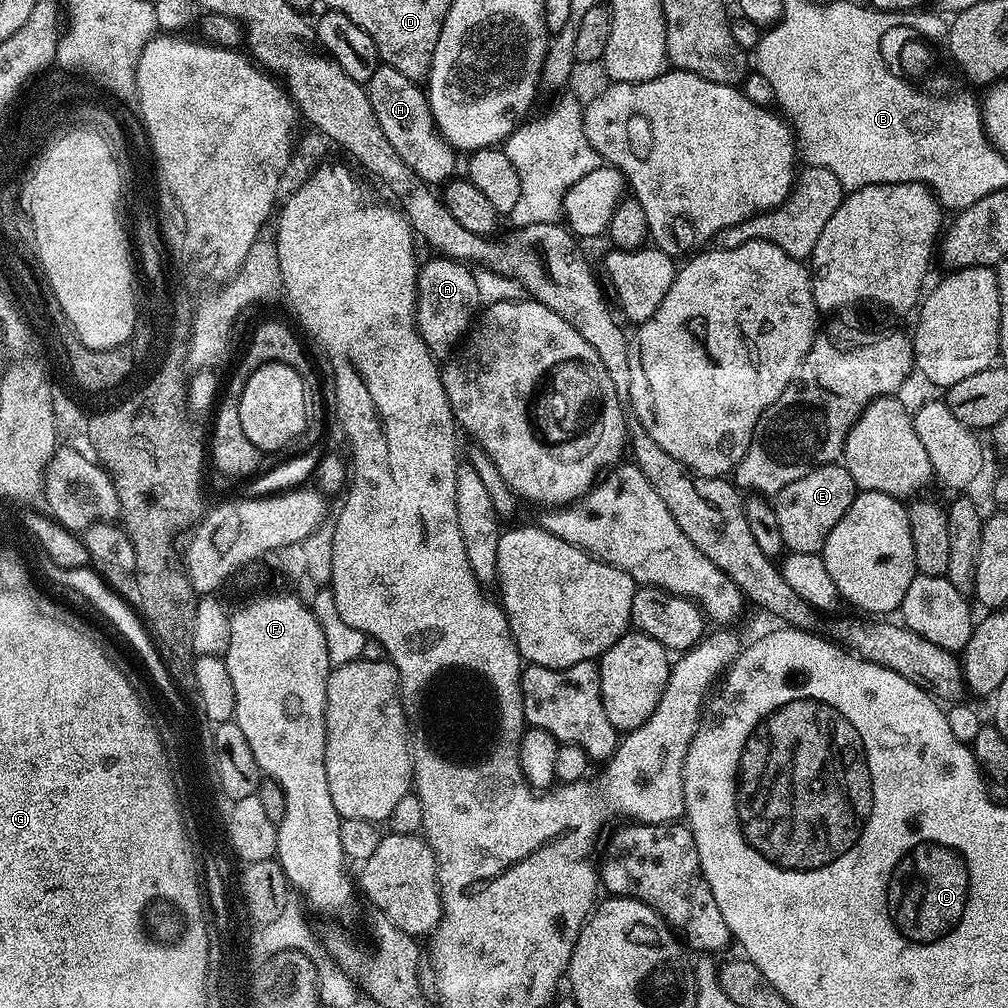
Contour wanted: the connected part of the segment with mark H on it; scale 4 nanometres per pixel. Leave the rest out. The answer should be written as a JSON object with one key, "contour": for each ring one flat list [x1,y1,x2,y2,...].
{"contour":[[381,66,368,79,366,91,378,118,378,126,382,126,382,134,390,138,390,146,398,150,398,158,402,158,402,162,406,162,406,166,410,166,410,170,414,170,414,174,418,174,418,178,427,184,447,185,457,175,458,153,434,129,425,89,417,81,406,78,406,74,398,74,398,70]]}

